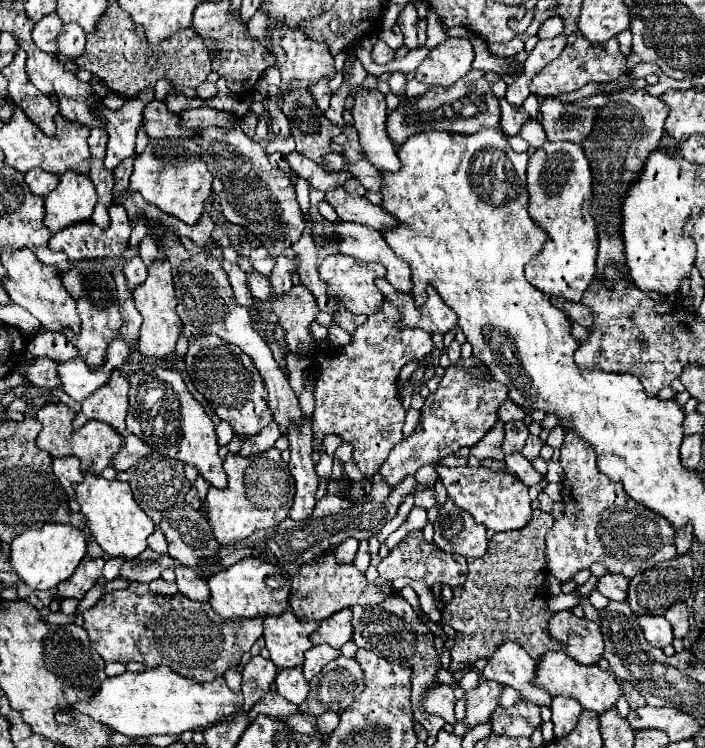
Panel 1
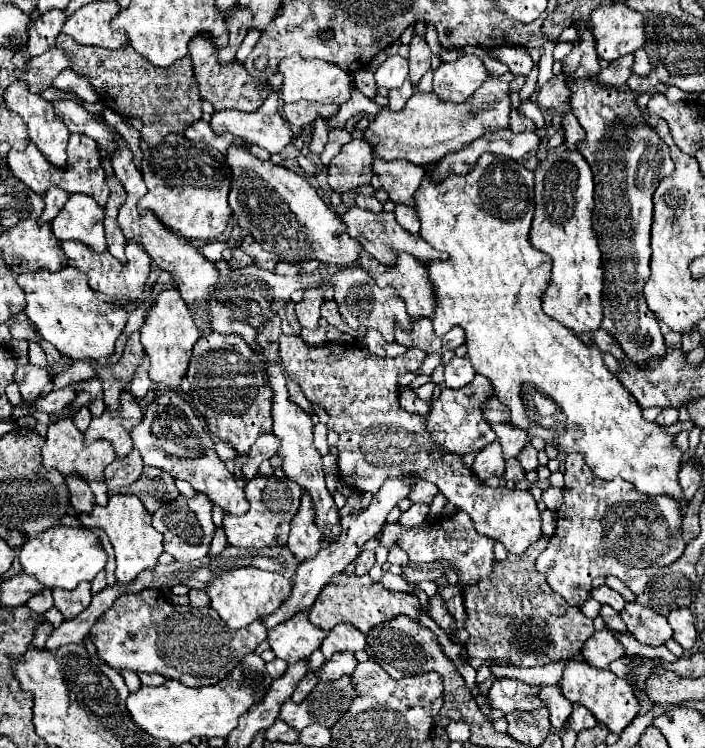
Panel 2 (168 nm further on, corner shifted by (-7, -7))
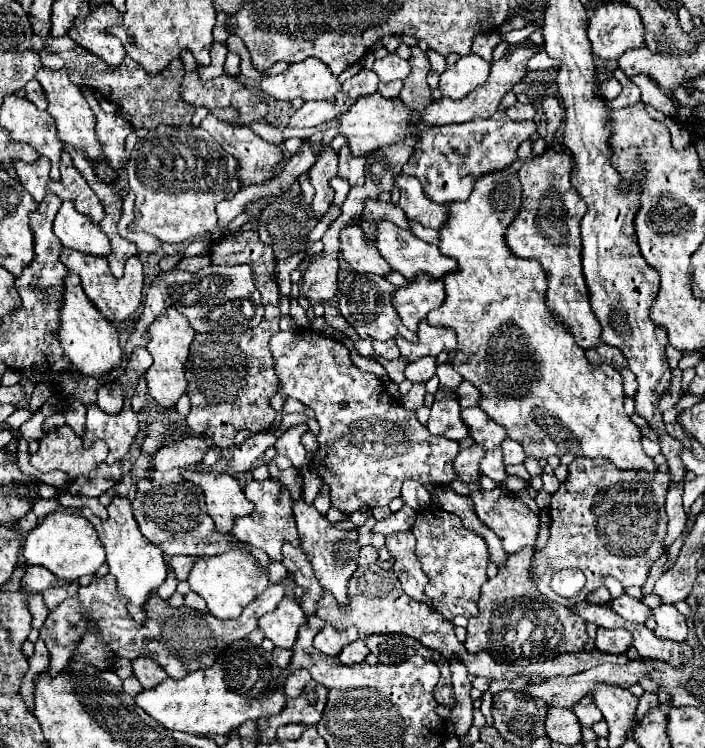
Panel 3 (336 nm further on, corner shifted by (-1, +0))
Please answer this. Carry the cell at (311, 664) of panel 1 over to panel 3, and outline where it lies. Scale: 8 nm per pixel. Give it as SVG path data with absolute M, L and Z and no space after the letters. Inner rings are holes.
M359 638L359 640L347 644L347 646L341 650L341 654L339 654L337 658L341 660L341 664L351 666L351 664L361 664L361 662L365 662L367 654L369 654L369 648L367 648L365 642Z

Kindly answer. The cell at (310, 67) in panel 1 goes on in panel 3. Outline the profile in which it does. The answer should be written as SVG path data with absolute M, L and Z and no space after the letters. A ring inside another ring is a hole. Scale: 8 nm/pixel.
M315 58L291 64L291 68L277 76L263 76L261 90L277 100L327 100L335 102L335 94L341 88L331 70Z

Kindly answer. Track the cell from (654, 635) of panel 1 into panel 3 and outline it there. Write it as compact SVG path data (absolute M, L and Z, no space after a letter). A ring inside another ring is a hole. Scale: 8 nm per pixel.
M621 594L619 598L615 598L611 602L611 608L625 620L631 620L631 622L637 622L637 624L643 624L649 616L651 616L651 610L637 598L631 598L627 594Z

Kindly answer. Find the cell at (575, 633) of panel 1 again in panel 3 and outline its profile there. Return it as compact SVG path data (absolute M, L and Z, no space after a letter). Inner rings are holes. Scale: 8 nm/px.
M625 628L617 630L597 630L597 650L609 652L609 654L623 654L633 646L633 636Z

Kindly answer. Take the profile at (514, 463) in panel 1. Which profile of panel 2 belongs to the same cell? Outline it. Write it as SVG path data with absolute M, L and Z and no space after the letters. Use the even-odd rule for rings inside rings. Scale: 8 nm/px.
M509 459L507 465L505 465L505 479L507 481L523 481L525 469L521 467L521 463L517 463L515 459Z

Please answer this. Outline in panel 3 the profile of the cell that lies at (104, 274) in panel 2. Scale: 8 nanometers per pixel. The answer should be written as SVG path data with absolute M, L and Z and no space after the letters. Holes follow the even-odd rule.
M63 248L61 252L61 262L75 272L81 278L81 286L87 294L87 298L95 304L95 308L101 312L101 316L105 320L109 320L111 324L121 324L125 320L131 320L133 314L137 312L137 308L141 306L141 288L143 288L143 266L139 262L139 258L129 258L125 264L125 274L123 278L115 278L109 270L109 264L105 258L101 256L89 256L89 254L81 254L69 248Z

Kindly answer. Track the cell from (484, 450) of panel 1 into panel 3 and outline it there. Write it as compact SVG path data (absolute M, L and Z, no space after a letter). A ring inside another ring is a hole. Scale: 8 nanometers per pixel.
M473 444L469 448L459 450L457 458L453 460L457 480L461 480L463 484L477 482L479 480L479 462L483 456L485 456L485 450L479 444Z

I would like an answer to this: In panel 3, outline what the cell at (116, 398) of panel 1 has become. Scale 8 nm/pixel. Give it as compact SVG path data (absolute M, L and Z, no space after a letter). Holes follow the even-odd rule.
M127 400L127 404L123 406L123 410L121 410L119 414L113 414L113 416L107 414L107 412L103 412L97 404L89 404L89 406L87 406L87 434L85 434L85 438L83 438L83 446L89 448L93 442L103 440L103 442L109 446L109 456L107 456L107 460L105 460L109 466L125 458L125 454L129 452L129 448L131 448L137 432L139 432L139 420L137 420L135 412L131 410L129 400Z

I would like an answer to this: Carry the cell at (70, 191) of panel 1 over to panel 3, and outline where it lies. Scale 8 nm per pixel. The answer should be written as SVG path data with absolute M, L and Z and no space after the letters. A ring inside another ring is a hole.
M73 202L61 204L53 222L53 232L65 248L103 258L111 254L107 236L87 216L79 214Z

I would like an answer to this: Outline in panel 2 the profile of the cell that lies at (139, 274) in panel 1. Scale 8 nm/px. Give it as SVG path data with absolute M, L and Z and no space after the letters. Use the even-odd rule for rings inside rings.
M63 267L59 273L33 271L17 277L17 285L27 295L25 315L39 329L39 335L55 345L59 353L73 359L103 359L115 349L115 341L127 323L127 309L117 303L99 301L97 293L87 285L81 271Z

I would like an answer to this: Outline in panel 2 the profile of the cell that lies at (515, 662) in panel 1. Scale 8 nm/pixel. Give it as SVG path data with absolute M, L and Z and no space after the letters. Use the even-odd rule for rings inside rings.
M539 685L539 699L541 697L545 701L545 707L549 709L551 727L555 729L565 727L571 715L571 703L561 695L561 689L557 685Z

